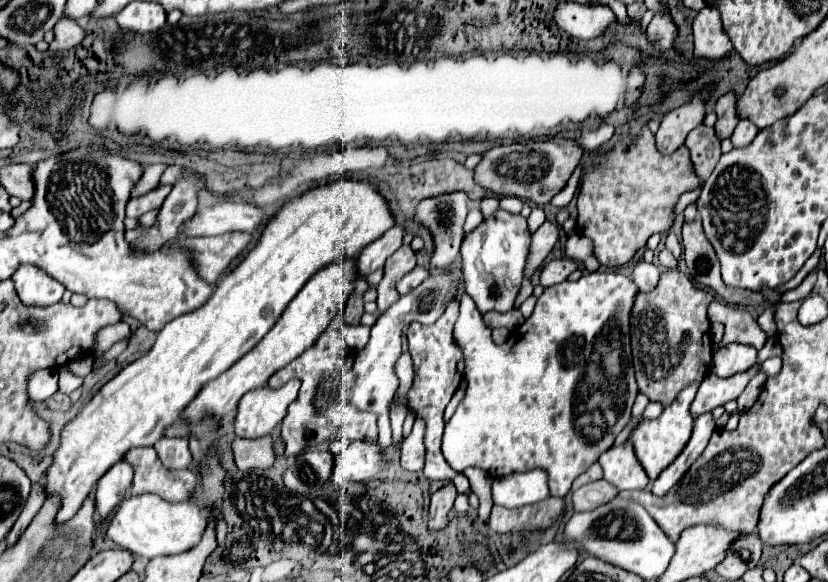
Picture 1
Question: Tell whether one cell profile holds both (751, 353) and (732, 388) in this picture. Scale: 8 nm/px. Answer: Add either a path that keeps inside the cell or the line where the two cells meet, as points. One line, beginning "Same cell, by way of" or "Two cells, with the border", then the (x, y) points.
Two cells, with the border (710, 372), (716, 374), (716, 376), (719, 376), (720, 378), (728, 379), (730, 376), (736, 375), (738, 372), (748, 371), (754, 364), (757, 364)

